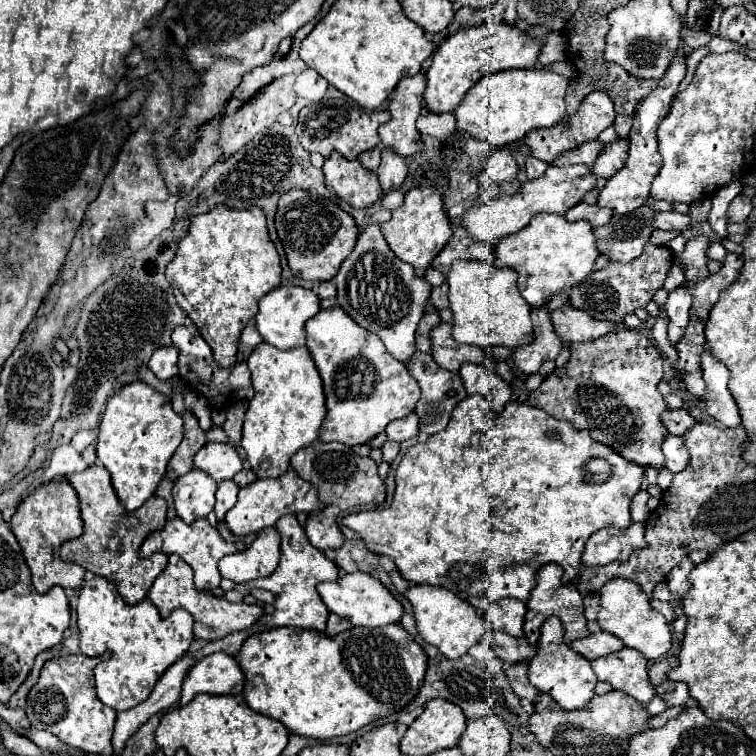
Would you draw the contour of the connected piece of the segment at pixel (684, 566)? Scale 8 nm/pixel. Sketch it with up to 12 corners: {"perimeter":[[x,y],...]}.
{"perimeter":[[686,557],[668,575],[670,591],[684,595],[690,589],[688,573],[696,565]]}

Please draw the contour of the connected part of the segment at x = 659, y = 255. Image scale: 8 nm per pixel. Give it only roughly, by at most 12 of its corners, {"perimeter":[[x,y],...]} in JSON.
{"perimeter":[[652,241],[568,293],[570,305],[620,325],[662,287],[672,251]]}

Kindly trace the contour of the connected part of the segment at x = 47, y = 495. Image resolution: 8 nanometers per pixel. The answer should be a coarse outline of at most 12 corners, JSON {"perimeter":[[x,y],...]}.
{"perimeter":[[66,479],[40,485],[10,519],[38,593],[80,589],[60,559],[82,533]]}

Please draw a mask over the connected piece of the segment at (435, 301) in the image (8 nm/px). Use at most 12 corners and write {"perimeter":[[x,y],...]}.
{"perimeter":[[448,285],[432,289],[430,303],[440,311],[448,307]]}

